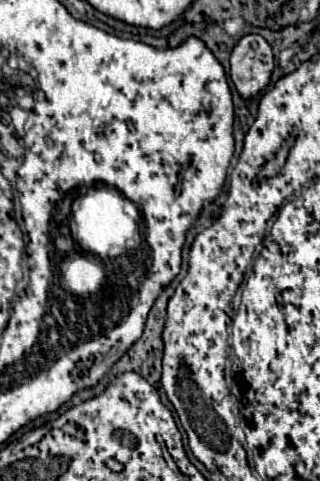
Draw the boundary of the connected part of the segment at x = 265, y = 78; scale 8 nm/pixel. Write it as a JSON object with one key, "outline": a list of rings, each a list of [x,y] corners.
{"outline":[[[245,35],[231,53],[231,79],[241,99],[249,101],[263,91],[273,75],[273,51],[261,35]]]}

